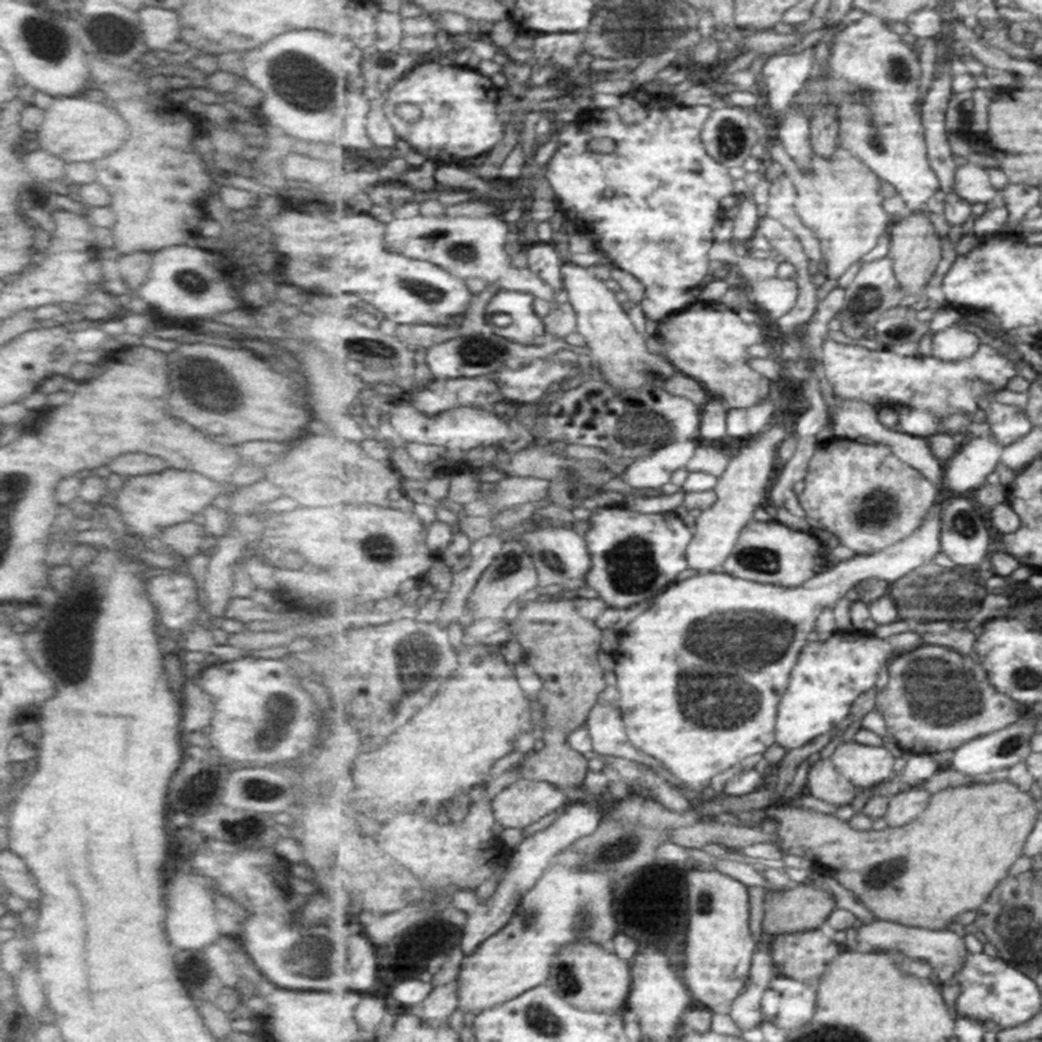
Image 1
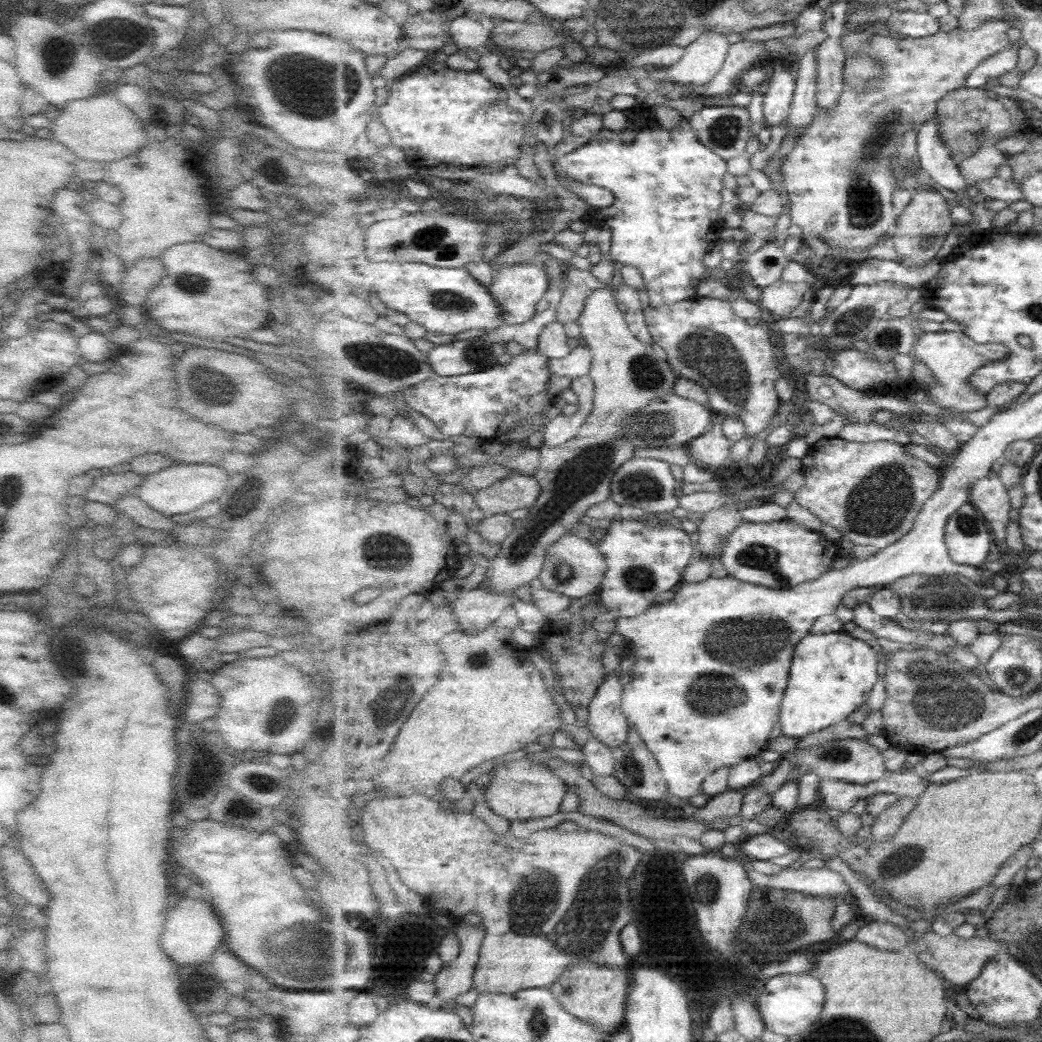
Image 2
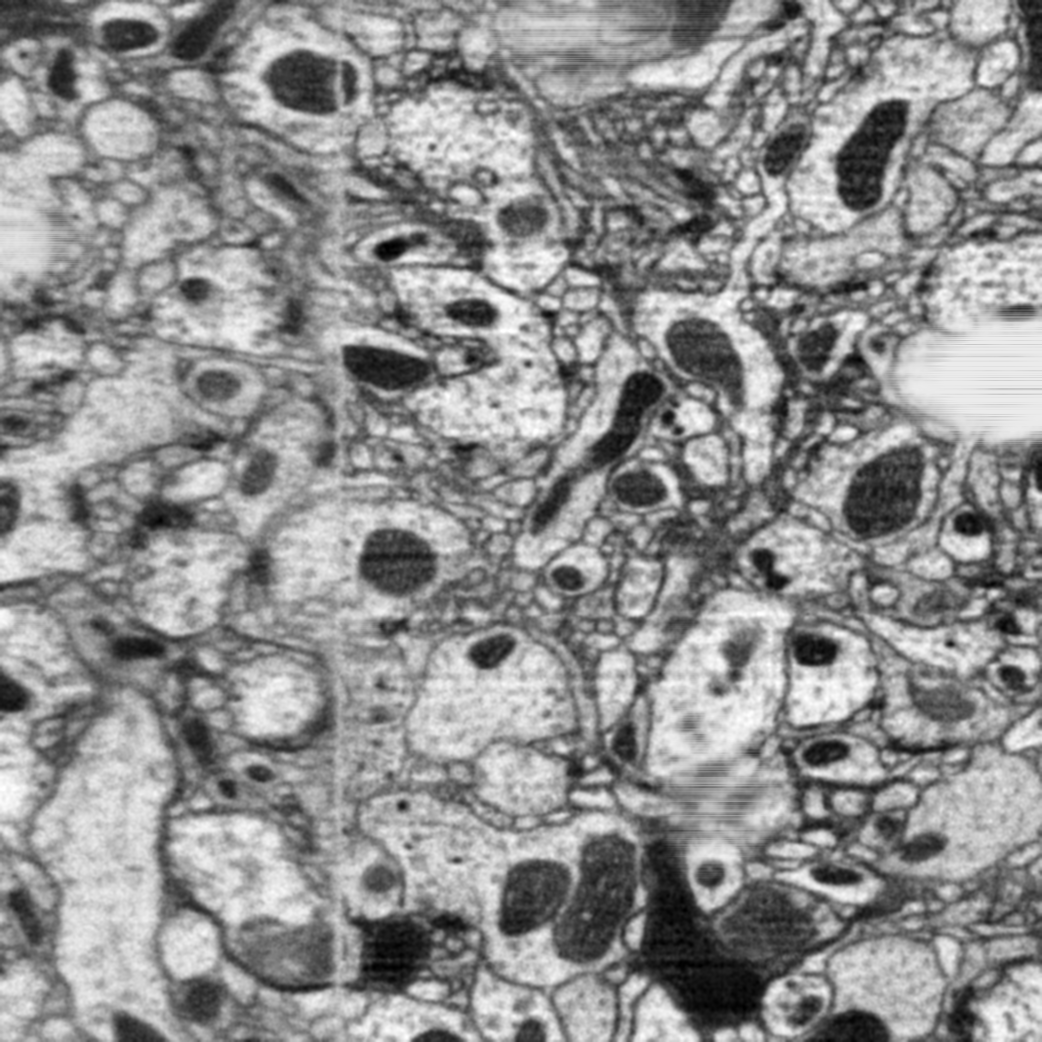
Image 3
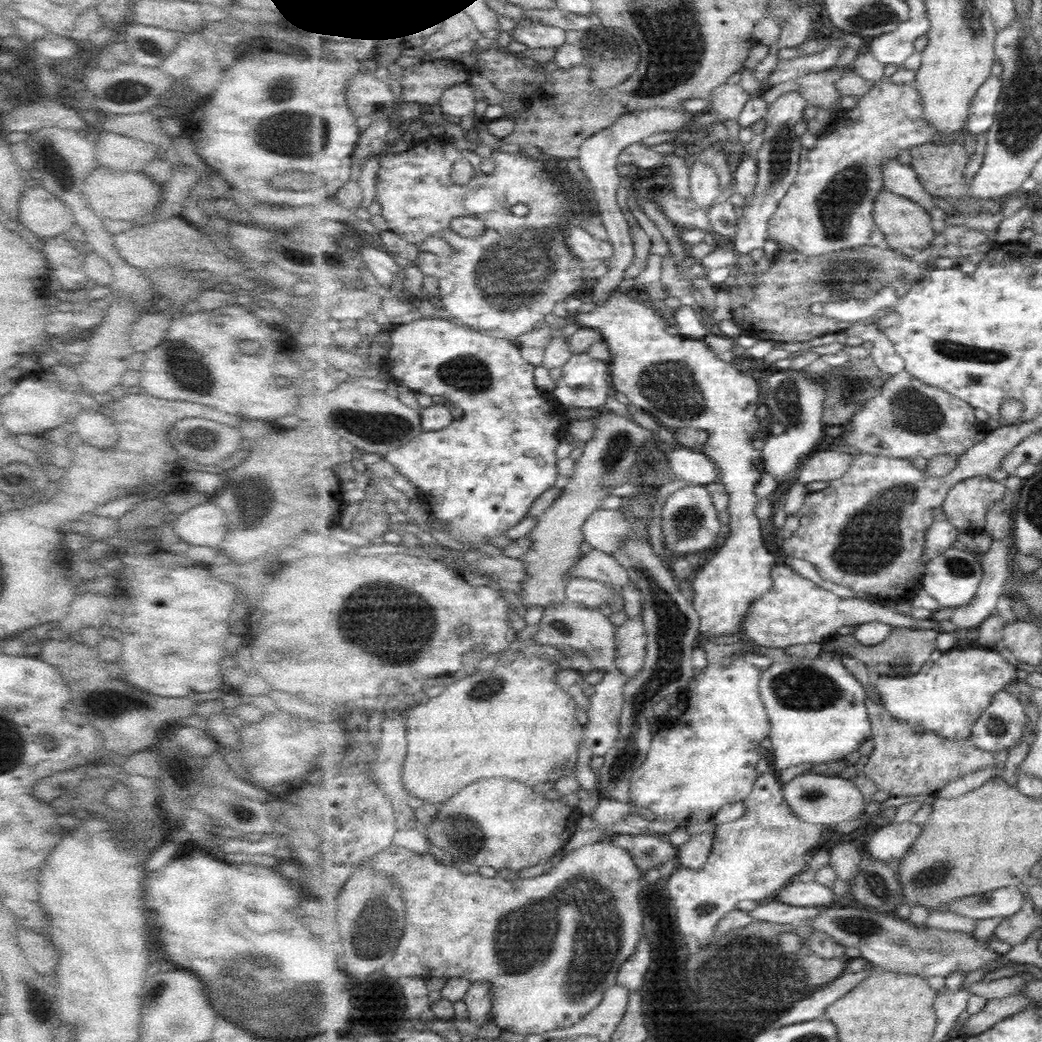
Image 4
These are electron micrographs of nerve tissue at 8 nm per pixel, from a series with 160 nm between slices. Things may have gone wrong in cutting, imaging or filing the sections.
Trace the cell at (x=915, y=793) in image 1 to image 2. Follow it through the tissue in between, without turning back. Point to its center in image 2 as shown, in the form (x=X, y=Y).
(x=887, y=825)

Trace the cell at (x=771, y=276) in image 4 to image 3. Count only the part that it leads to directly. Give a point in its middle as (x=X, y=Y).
(x=819, y=264)

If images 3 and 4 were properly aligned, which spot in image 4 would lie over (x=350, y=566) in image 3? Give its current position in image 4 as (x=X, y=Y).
(x=335, y=620)

